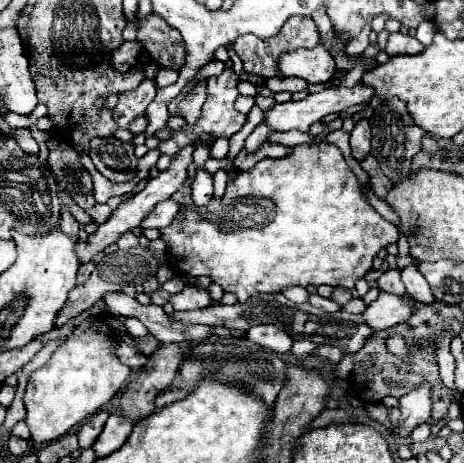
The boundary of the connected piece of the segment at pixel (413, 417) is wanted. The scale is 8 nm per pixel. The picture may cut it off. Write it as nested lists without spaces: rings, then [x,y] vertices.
[[[421,385],[407,393],[405,397],[399,399],[399,409],[401,409],[401,419],[397,427],[399,437],[411,435],[411,431],[425,423],[431,417],[431,389],[429,385]]]

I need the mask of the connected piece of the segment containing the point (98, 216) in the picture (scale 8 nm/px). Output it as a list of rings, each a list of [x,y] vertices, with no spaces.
[[[95,205],[93,209],[87,211],[90,217],[93,217],[93,221],[97,223],[97,225],[101,225],[103,221],[107,221],[107,217],[111,215],[111,209],[109,209],[109,205]]]

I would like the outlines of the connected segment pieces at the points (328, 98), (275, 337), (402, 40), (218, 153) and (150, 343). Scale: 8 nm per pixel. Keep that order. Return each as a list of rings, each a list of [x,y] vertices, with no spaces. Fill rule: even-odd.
[[[359,83],[357,87],[349,89],[349,87],[335,87],[335,89],[325,89],[321,93],[311,93],[307,99],[301,99],[301,101],[287,101],[287,103],[275,103],[271,109],[265,111],[265,119],[263,123],[269,125],[269,129],[275,129],[275,131],[289,131],[289,129],[297,129],[297,131],[309,131],[309,127],[317,121],[321,121],[325,115],[329,113],[339,113],[347,107],[353,107],[353,105],[359,105],[359,103],[365,103],[367,99],[373,97],[373,89]]]
[[[273,325],[251,327],[247,331],[247,339],[251,339],[253,343],[257,343],[261,347],[267,347],[267,349],[271,349],[275,353],[287,353],[291,349],[291,345],[293,345],[293,339],[285,331],[273,327]]]
[[[391,33],[389,35],[389,41],[387,41],[387,47],[385,47],[385,53],[387,55],[401,55],[401,53],[415,55],[415,53],[421,53],[423,49],[425,49],[425,45],[419,43],[413,35]]]
[[[219,137],[215,141],[215,145],[211,145],[211,157],[213,159],[223,159],[229,153],[229,139],[227,137]]]
[[[147,335],[147,337],[143,337],[143,339],[135,339],[135,343],[137,343],[139,353],[145,355],[145,357],[153,355],[153,351],[157,351],[157,347],[161,345],[157,339],[153,339],[153,335]]]

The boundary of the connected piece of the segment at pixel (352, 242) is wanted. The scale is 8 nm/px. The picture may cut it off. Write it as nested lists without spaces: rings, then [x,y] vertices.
[[[319,143],[319,145],[295,145],[289,155],[281,157],[281,159],[263,159],[259,161],[253,169],[249,171],[235,171],[235,179],[227,183],[225,195],[223,197],[211,197],[211,201],[205,207],[181,207],[179,213],[175,215],[173,223],[165,229],[161,229],[161,239],[167,245],[167,259],[169,265],[175,273],[179,275],[191,275],[191,277],[211,277],[213,283],[221,285],[221,289],[225,293],[233,293],[237,297],[239,303],[245,303],[247,299],[251,299],[253,295],[261,295],[261,293],[281,293],[285,287],[319,287],[319,285],[333,285],[333,287],[345,287],[345,289],[353,289],[355,281],[361,279],[373,265],[373,259],[377,257],[377,253],[381,249],[385,249],[391,243],[397,243],[399,239],[399,231],[393,223],[389,223],[387,219],[383,219],[365,199],[361,185],[357,183],[357,177],[353,175],[353,171],[349,169],[347,161],[343,159],[343,153],[339,151],[339,147],[329,145],[329,143]]]

